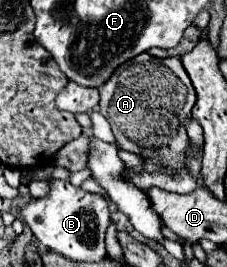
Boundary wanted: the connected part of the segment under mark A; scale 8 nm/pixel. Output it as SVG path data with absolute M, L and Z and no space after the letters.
M178 57L128 61L100 89L100 113L110 121L118 145L140 157L162 157L162 163L172 171L184 165L186 117L190 117L194 103L194 85Z

